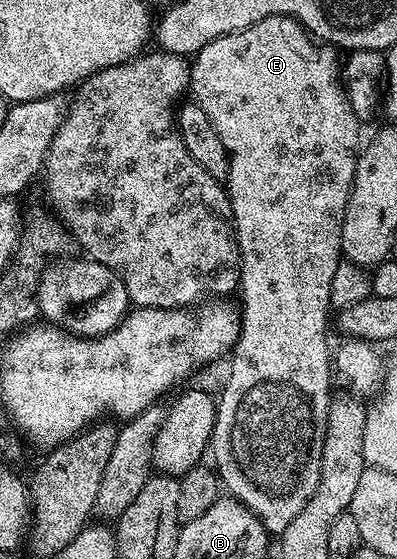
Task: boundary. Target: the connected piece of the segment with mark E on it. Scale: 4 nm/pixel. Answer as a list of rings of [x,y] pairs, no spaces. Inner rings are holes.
[[[267,17],[258,23],[254,23],[250,27],[246,27],[237,33],[230,35],[222,35],[218,39],[214,39],[210,43],[206,43],[206,47],[202,47],[202,51],[198,51],[190,61],[190,93],[193,93],[195,104],[202,107],[202,111],[206,111],[206,115],[210,119],[210,123],[214,123],[214,131],[218,131],[218,139],[222,139],[222,147],[226,147],[228,152],[228,179],[226,182],[226,192],[228,195],[228,206],[232,209],[231,222],[236,239],[236,245],[240,249],[240,284],[238,286],[238,294],[244,300],[244,309],[240,313],[240,337],[236,340],[236,344],[230,350],[230,358],[232,357],[232,366],[228,369],[228,378],[224,381],[224,390],[218,393],[218,404],[216,406],[216,426],[212,432],[212,439],[210,442],[210,457],[214,462],[214,468],[222,482],[223,488],[227,490],[231,496],[236,500],[241,501],[253,515],[259,519],[264,528],[268,530],[269,534],[282,535],[286,531],[286,527],[290,527],[290,523],[294,523],[294,517],[302,511],[302,507],[306,507],[306,503],[310,503],[310,499],[318,491],[320,486],[320,472],[322,471],[322,451],[324,450],[324,440],[326,439],[326,431],[328,430],[328,406],[332,404],[334,397],[332,393],[332,379],[334,380],[334,365],[330,360],[330,349],[328,353],[328,313],[332,309],[330,303],[330,283],[334,279],[334,271],[338,271],[342,260],[340,252],[340,236],[342,235],[342,219],[346,215],[346,203],[350,199],[350,191],[354,183],[354,171],[356,170],[356,159],[358,150],[361,148],[362,140],[360,141],[360,129],[362,123],[354,115],[354,111],[350,107],[348,97],[344,93],[344,86],[341,78],[338,76],[338,57],[331,48],[325,47],[323,44],[317,43],[306,30],[301,27],[297,21],[292,17]]]

